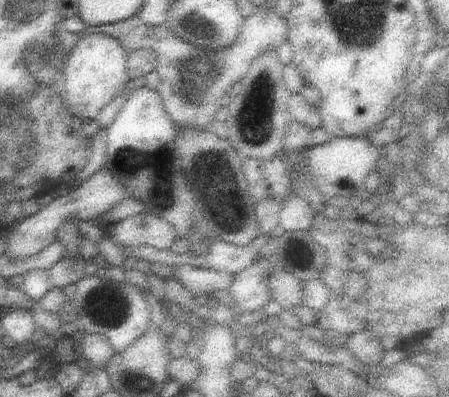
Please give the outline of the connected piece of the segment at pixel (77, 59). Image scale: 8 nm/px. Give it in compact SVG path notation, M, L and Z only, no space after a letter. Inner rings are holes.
M80 34L75 46L71 49L71 54L66 58L63 68L63 82L60 86L64 107L71 116L83 120L95 120L97 114L101 112L101 108L109 104L122 90L126 82L130 79L127 74L128 54L123 50L123 45L119 44L115 38L106 34Z

